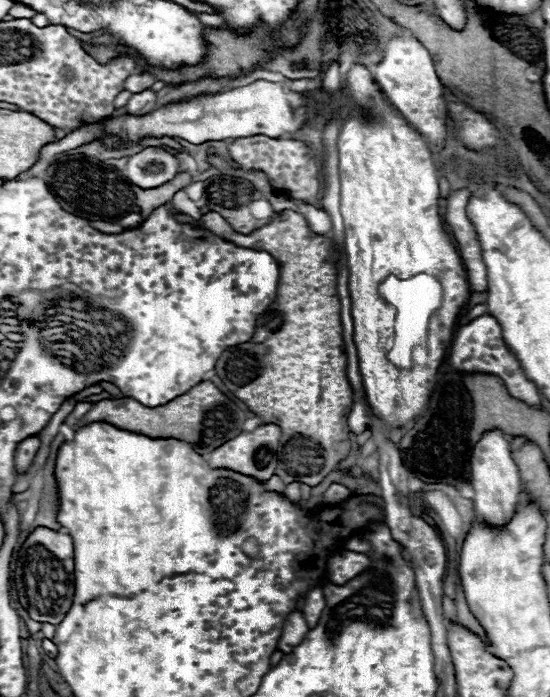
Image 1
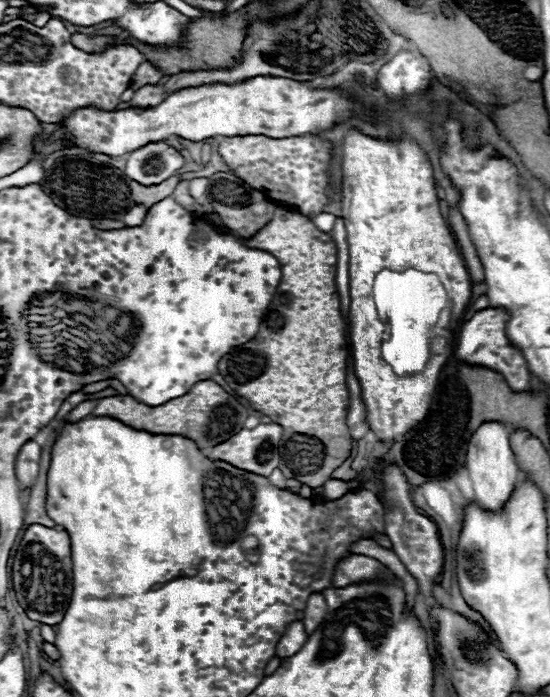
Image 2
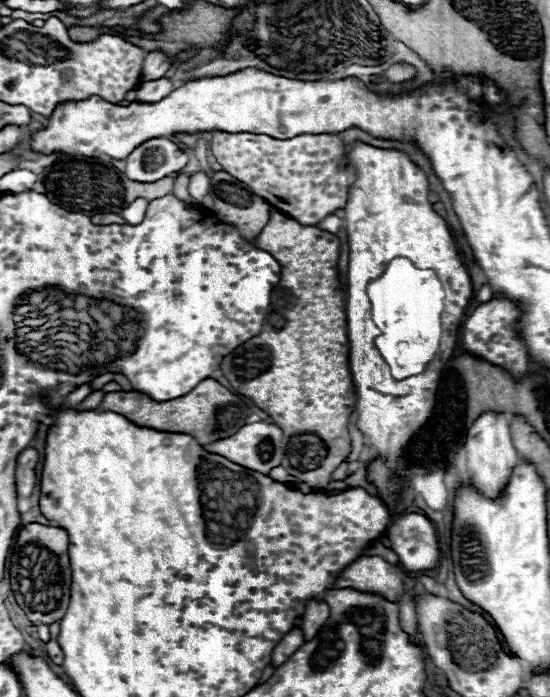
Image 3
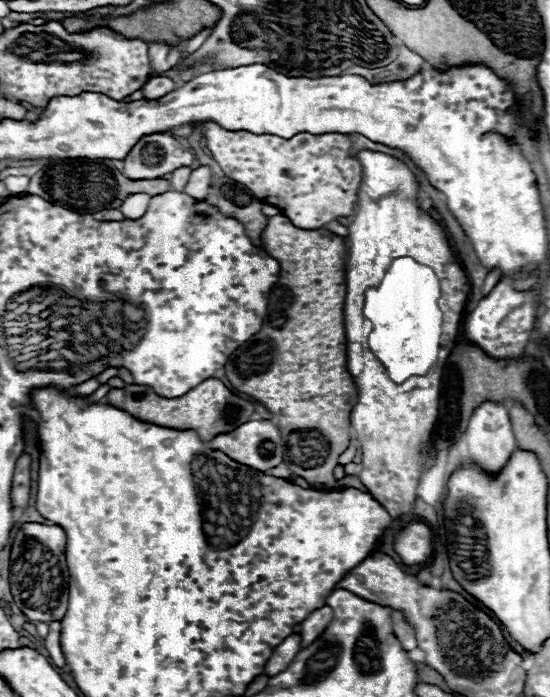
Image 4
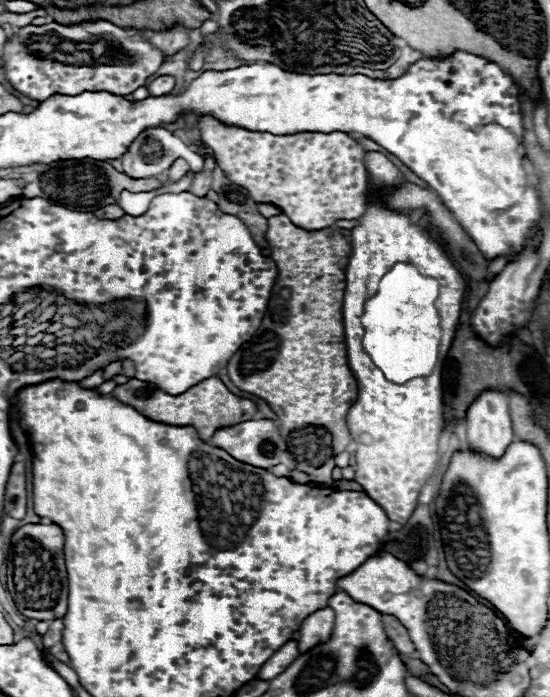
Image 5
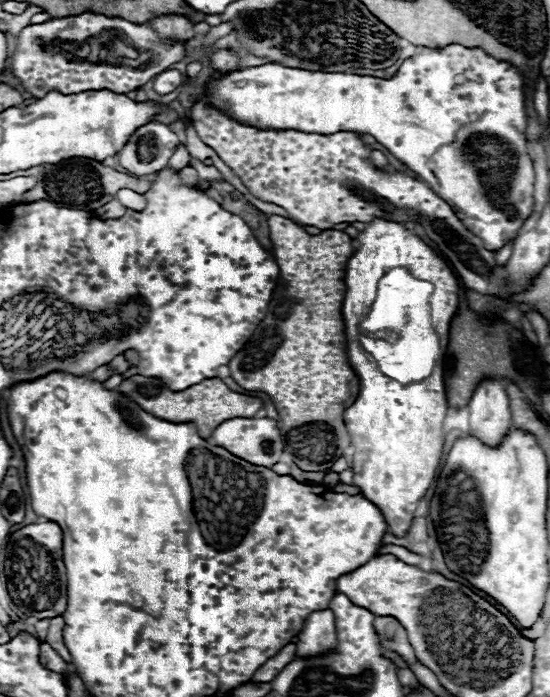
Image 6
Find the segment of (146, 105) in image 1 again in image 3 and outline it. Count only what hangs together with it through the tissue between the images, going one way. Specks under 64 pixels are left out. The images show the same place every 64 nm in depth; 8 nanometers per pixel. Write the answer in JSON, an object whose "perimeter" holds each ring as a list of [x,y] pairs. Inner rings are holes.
{"perimeter":[[[160,78],[156,82],[142,82],[136,88],[136,94],[138,94],[136,100],[154,104],[154,102],[160,102],[162,98],[166,98],[172,90],[174,90],[174,86],[172,86],[172,82],[168,82],[168,78]]]}

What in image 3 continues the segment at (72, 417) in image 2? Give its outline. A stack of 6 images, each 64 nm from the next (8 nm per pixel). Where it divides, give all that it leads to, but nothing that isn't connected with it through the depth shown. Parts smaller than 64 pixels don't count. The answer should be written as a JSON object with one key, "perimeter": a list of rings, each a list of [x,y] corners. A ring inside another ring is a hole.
{"perimeter":[[[102,390],[93,391],[87,398],[85,398],[77,407],[79,411],[89,411],[97,408],[101,403],[104,392]]]}

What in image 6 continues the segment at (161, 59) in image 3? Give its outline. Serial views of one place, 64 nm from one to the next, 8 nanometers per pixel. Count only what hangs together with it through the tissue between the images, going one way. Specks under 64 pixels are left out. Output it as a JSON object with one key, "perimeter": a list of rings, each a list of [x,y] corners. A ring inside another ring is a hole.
{"perimeter":[[[160,16],[152,22],[152,28],[160,38],[172,38],[176,42],[186,42],[194,36],[194,24],[184,16]]]}

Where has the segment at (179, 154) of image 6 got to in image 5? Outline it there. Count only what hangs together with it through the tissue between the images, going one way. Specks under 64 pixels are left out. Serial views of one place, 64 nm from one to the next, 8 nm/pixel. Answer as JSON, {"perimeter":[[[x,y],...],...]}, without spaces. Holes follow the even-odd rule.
{"perimeter":[[[180,158],[180,160],[176,160],[174,164],[172,164],[172,168],[168,170],[168,178],[170,178],[170,182],[178,182],[180,178],[184,178],[186,174],[188,174],[188,164]]]}

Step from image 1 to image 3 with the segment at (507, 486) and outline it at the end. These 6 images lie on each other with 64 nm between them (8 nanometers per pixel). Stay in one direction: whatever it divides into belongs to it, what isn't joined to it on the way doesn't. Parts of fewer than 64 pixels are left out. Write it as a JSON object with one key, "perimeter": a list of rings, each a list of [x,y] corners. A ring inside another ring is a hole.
{"perimeter":[[[488,412],[488,414],[482,414],[474,422],[474,426],[468,430],[468,436],[466,436],[466,458],[468,458],[468,470],[470,470],[474,486],[486,498],[498,498],[506,490],[512,470],[520,458],[516,454],[516,448],[512,446],[510,422],[508,422],[506,414]]]}

